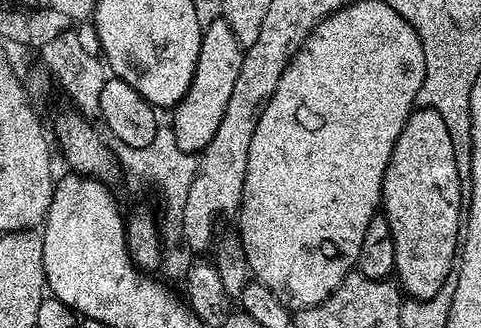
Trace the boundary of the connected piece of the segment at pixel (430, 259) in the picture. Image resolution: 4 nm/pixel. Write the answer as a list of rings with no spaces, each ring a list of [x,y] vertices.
[[[421,106],[409,113],[399,138],[393,144],[393,153],[381,183],[381,195],[383,215],[391,226],[391,238],[395,242],[396,283],[406,297],[415,300],[435,298],[443,282],[450,279],[459,256],[459,233],[463,228],[463,172],[455,162],[455,146],[451,146],[447,122],[434,108]]]

